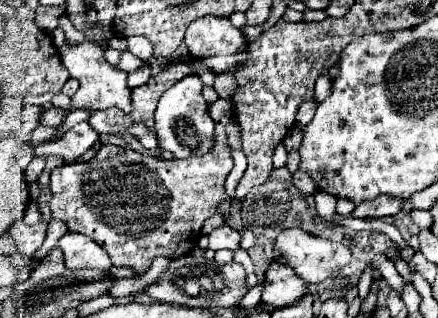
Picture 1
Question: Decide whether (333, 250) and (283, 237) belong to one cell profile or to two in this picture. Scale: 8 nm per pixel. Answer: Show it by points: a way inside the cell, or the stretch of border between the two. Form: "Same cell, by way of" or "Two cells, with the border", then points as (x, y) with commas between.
Same cell, by way of (301, 249)

